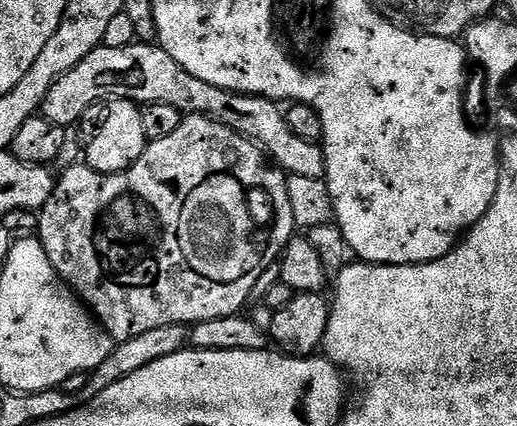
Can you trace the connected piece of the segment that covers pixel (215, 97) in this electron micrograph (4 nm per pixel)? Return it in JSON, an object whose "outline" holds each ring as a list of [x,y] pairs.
{"outline":[[[137,41],[122,49],[110,49],[103,45],[94,49],[90,57],[78,61],[70,73],[54,81],[50,93],[46,93],[42,115],[54,121],[54,125],[68,129],[95,103],[103,104],[114,99],[129,99],[137,105],[165,103],[185,113],[209,115],[264,148],[288,175],[315,179],[326,176],[323,146],[298,137],[298,133],[290,129],[288,116],[279,102],[262,95],[243,95],[237,91],[218,89],[218,85],[198,81],[194,73],[186,73],[186,69],[182,69],[182,65],[178,65],[178,61],[174,61],[174,57],[170,57],[163,47],[148,41]]]}

